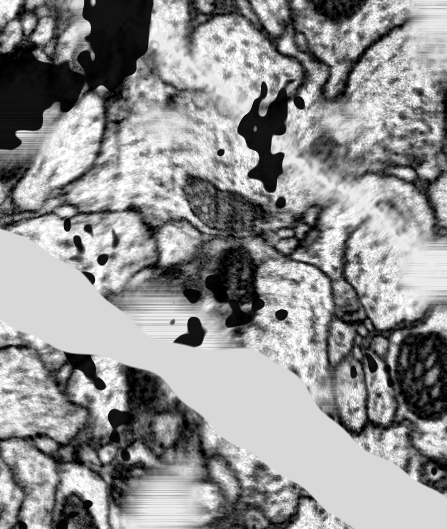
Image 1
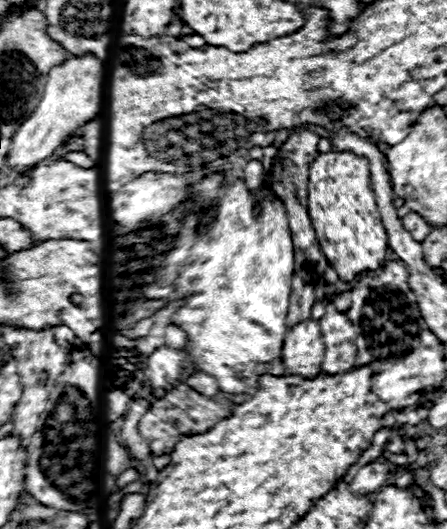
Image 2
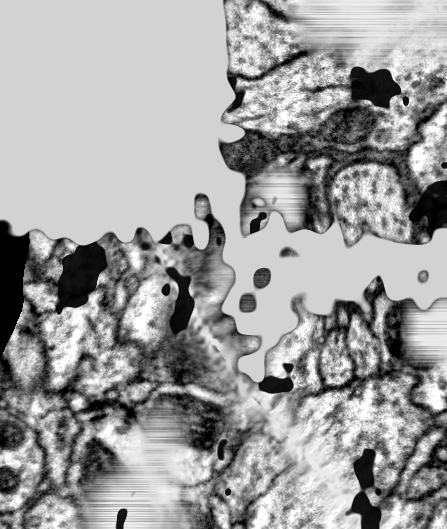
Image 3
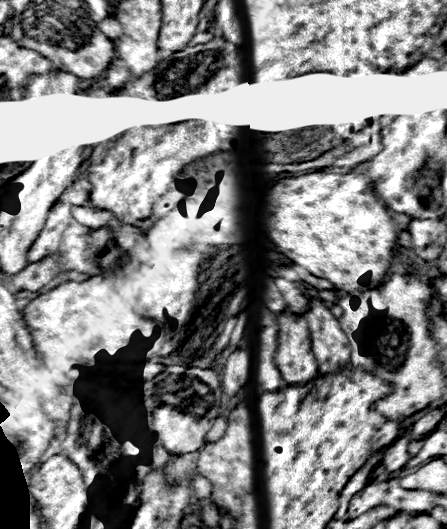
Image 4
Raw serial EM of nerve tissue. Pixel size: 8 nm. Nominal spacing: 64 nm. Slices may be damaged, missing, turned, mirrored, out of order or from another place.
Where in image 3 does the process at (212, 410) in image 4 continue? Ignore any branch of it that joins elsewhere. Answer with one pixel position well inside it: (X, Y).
(191, 427)

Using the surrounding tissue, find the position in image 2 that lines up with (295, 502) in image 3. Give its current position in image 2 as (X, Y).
(234, 448)

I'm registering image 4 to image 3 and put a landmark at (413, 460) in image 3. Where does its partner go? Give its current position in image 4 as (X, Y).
(353, 482)

